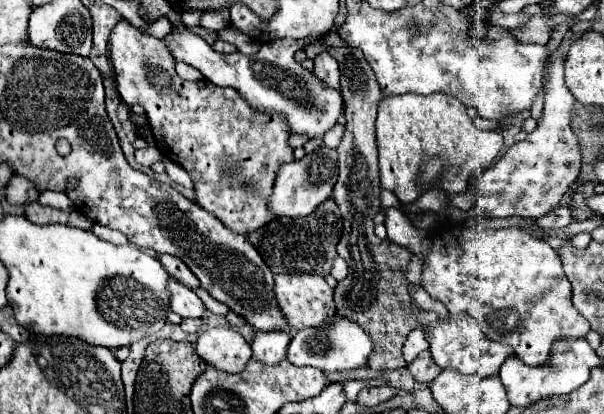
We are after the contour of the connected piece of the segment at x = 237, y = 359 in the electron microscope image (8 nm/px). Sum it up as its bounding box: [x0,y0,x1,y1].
[196,327,252,375]

